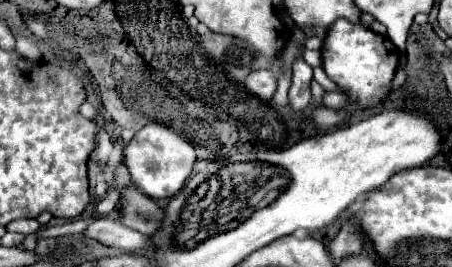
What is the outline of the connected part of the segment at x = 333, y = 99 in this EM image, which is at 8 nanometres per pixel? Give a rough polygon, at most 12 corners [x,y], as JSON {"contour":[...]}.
{"contour":[[327,91],[323,105],[345,107],[349,101],[341,91]]}

